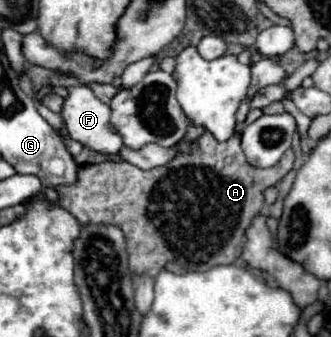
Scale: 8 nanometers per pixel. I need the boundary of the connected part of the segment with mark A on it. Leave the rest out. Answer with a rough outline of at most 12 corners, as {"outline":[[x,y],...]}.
{"outline":[[240,130],[174,146],[158,168],[80,166],[56,202],[114,224],[132,276],[240,256],[264,190]]}

